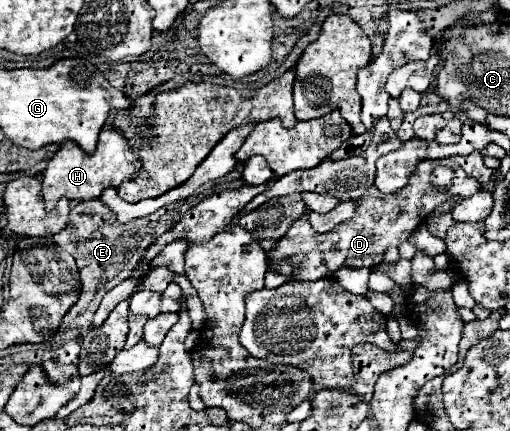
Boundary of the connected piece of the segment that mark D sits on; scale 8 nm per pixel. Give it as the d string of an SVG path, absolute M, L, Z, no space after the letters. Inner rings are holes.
M454 158L444 160L424 160L416 166L414 174L408 178L408 184L392 194L382 194L378 188L368 188L366 194L360 198L360 204L354 214L354 222L342 222L332 232L318 234L312 224L308 222L310 210L306 210L298 220L292 222L288 232L274 244L274 248L266 250L268 256L268 268L286 276L286 280L320 280L328 272L334 272L338 266L350 266L350 268L374 268L384 260L384 254L390 246L398 246L408 240L412 230L420 224L424 224L426 216L440 204L444 204L450 194L457 196L472 196L480 190L480 182L466 176L462 168L456 164ZM436 166L452 166L454 168L454 179L448 192L440 192L438 188L432 188L428 184L430 172Z

